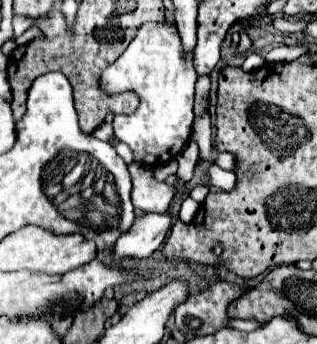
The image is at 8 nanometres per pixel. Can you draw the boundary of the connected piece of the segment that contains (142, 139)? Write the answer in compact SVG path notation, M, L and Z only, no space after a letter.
M169 19L141 25L123 55L101 73L99 83L107 93L131 89L141 99L133 115L117 115L113 119L115 137L131 147L133 161L165 163L175 157L173 151L181 151L181 147L189 141L193 133L195 81L197 73L193 71L191 57L183 59L175 21Z

